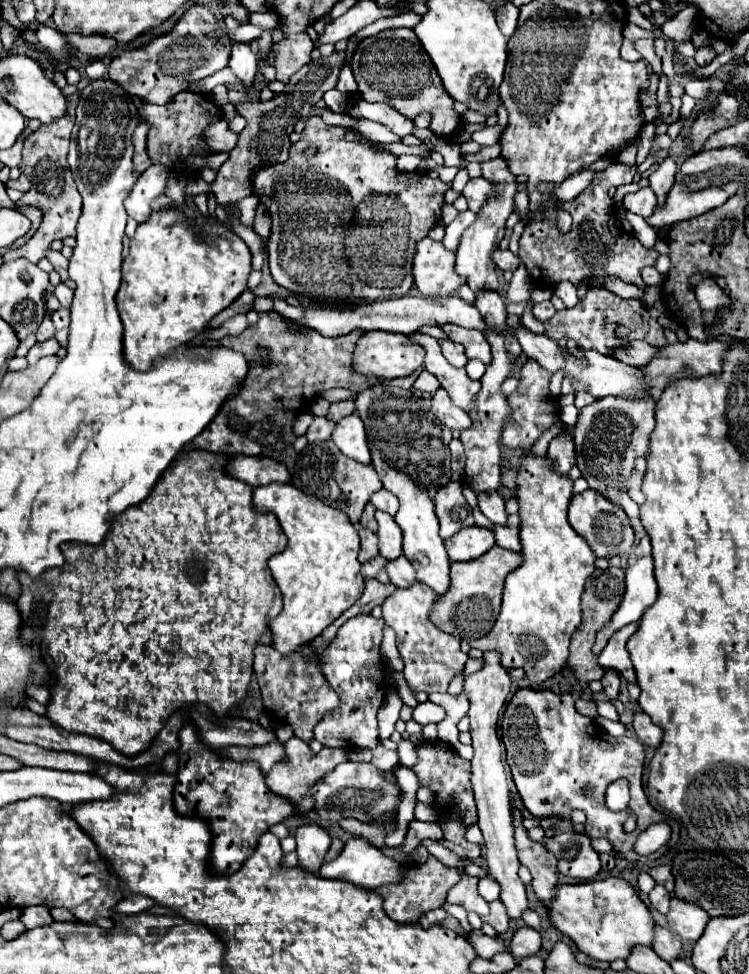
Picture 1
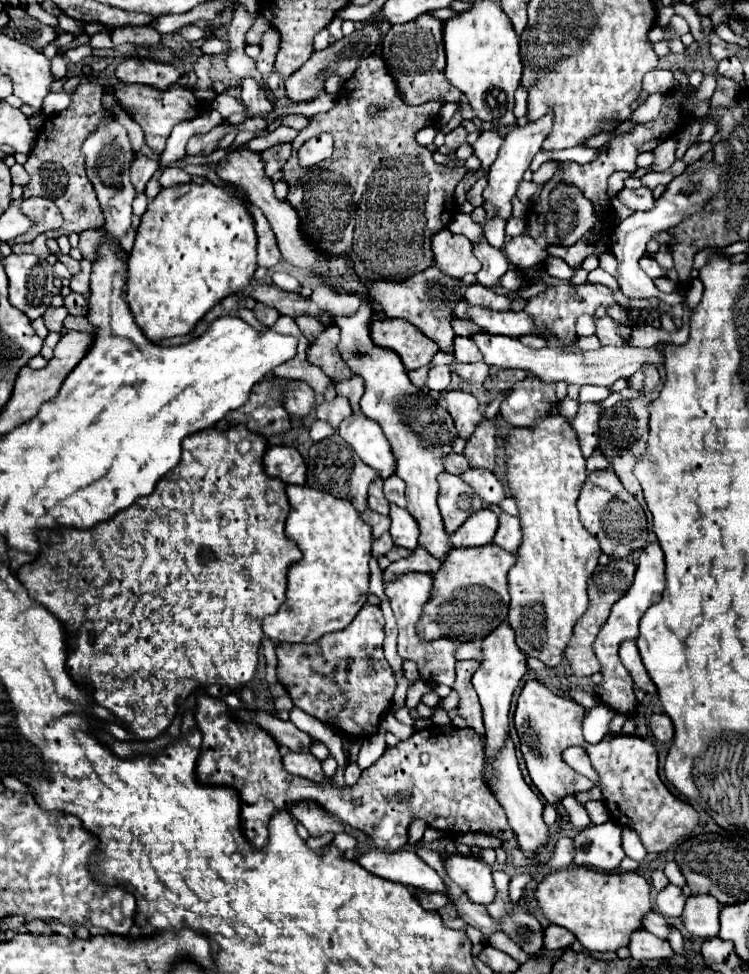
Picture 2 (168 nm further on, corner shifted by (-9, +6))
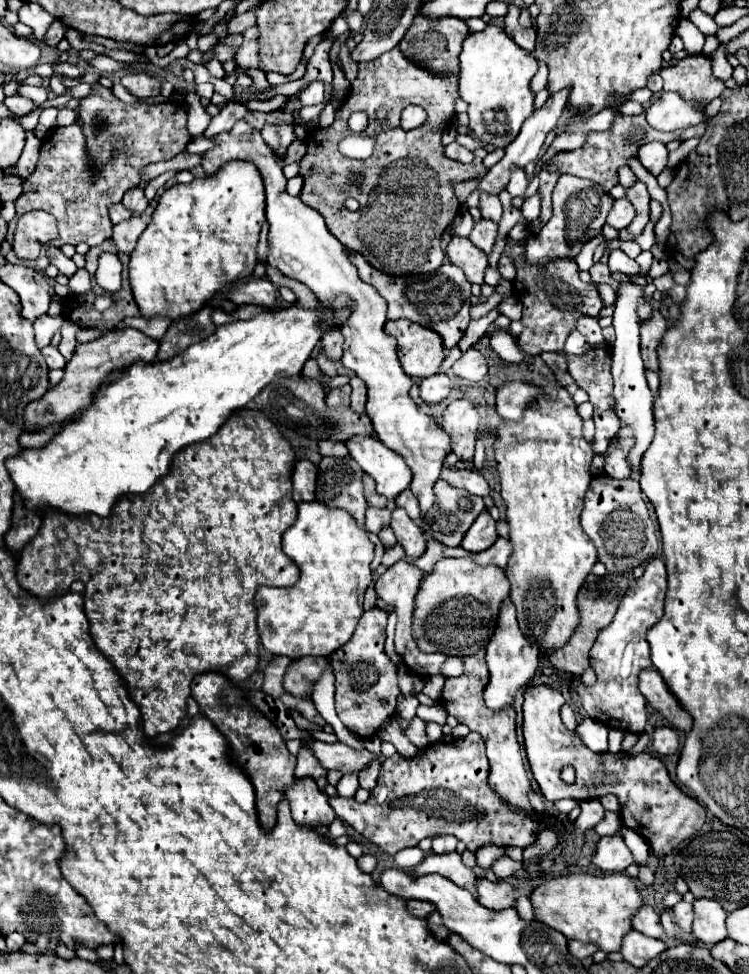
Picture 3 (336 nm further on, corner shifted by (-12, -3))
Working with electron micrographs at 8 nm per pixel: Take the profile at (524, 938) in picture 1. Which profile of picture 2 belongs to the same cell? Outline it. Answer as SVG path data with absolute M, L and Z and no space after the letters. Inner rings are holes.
M550 924L544 928L544 952L552 952L552 950L566 950L572 942L574 942L574 934L568 932L562 926Z

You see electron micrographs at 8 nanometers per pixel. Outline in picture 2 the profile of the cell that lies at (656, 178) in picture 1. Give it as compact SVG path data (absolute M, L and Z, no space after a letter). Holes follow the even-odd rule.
M674 138L664 140L662 144L658 144L658 148L654 148L654 154L656 154L656 160L652 164L652 170L666 172L676 160L676 140Z

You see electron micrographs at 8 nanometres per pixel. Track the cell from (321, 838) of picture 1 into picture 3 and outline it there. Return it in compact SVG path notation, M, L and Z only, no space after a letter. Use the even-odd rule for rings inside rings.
M311 777L295 779L295 783L285 789L285 797L291 801L293 819L299 825L329 825L335 819L335 811L331 809L327 795Z

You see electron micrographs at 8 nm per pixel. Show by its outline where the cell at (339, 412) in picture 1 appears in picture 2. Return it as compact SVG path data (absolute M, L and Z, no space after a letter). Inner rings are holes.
M352 376L350 380L336 384L336 394L338 396L346 396L350 400L350 406L352 406L354 414L360 412L358 402L362 398L362 392L364 392L364 380L360 376Z

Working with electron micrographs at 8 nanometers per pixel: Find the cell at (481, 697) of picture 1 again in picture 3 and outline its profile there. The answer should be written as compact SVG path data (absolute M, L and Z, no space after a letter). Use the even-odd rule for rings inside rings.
M505 599L501 603L501 611L499 611L499 619L497 619L497 627L495 627L495 633L487 645L487 665L489 665L489 673L491 673L491 679L489 679L489 685L485 687L485 703L489 705L489 709L493 711L499 711L503 709L505 705L513 703L513 695L519 687L527 685L535 671L539 669L539 647L537 645L529 645L527 637L521 633L519 625L517 625L517 611L515 611L515 605Z

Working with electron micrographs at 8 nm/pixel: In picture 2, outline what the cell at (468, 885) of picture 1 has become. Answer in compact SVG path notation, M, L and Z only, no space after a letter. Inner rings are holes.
M452 854L444 860L448 876L468 894L476 904L492 904L496 898L496 888L492 882L492 870L486 862L470 856Z

